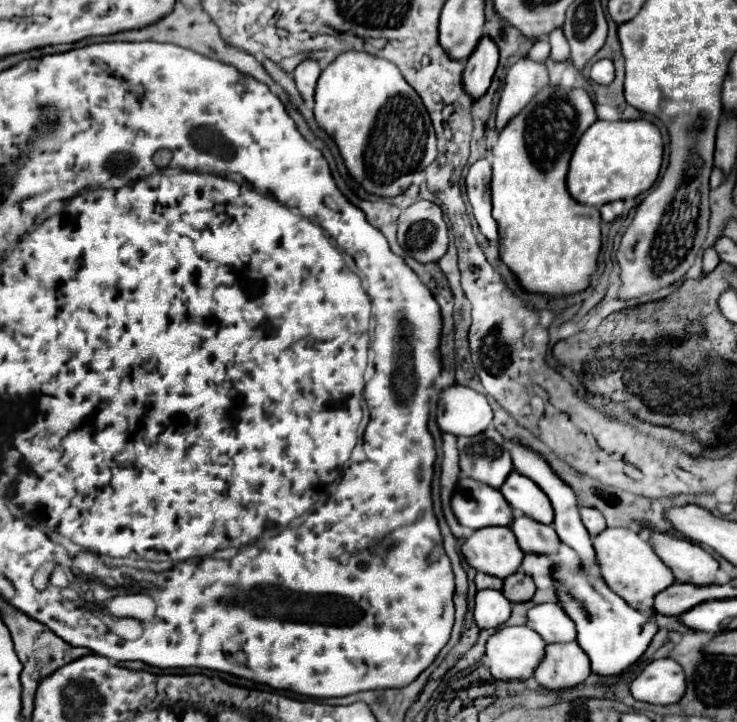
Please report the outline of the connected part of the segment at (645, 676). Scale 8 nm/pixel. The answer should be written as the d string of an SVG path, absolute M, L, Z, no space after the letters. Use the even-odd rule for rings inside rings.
M672 658L654 660L636 676L630 692L636 700L648 704L676 704L686 694L686 674Z

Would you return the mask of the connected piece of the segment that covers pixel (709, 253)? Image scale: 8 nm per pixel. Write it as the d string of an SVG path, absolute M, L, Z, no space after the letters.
M708 248L708 250L704 252L704 266L702 266L702 274L712 272L718 264L720 264L720 260L718 260L718 252L716 252L714 248Z

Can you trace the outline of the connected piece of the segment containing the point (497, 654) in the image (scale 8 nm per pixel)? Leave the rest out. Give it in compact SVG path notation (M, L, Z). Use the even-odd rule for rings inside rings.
M506 626L486 644L490 672L496 680L528 680L542 660L544 640L528 626Z

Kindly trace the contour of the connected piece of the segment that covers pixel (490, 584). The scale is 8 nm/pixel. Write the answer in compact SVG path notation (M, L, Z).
M478 572L476 574L476 588L480 590L480 588L494 588L494 590L502 590L502 580L500 578L496 578L496 576L488 576L488 574L482 574L482 572Z

